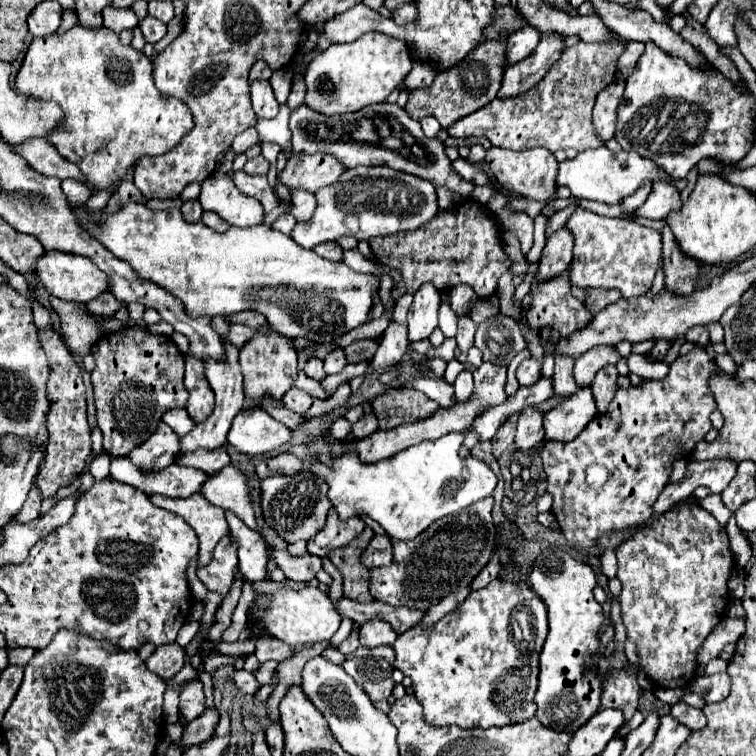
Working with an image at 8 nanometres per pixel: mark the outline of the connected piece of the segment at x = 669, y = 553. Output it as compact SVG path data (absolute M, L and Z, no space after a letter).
M677 504L665 516L655 520L651 528L641 530L631 540L625 540L615 552L619 560L617 578L623 588L619 594L621 618L627 628L627 638L637 646L639 664L657 688L689 686L697 668L697 650L709 632L721 622L731 600L727 582L735 568L735 556L725 528L701 506Z

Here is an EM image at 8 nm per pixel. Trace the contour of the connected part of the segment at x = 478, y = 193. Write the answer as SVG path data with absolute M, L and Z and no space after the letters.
M491 185L476 186L472 193L472 197L481 204L487 204L493 195L494 186Z

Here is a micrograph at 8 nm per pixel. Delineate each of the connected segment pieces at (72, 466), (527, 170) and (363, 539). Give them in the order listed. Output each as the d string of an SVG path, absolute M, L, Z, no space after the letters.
M53 328L39 330L39 344L47 354L49 362L49 380L47 380L47 430L49 430L49 442L47 442L47 454L41 464L41 470L37 474L37 488L41 492L41 498L55 496L61 486L69 486L85 468L87 456L91 454L91 436L89 436L89 424L87 424L87 406L85 406L85 386L81 378L81 368L73 360L71 352L63 344L59 332Z
M491 146L487 150L485 162L487 162L489 170L493 172L493 176L497 178L497 182L509 192L523 194L523 196L537 200L537 202L547 202L555 194L559 162L555 160L553 152L549 152L547 148L531 148L531 150L513 152L513 150Z
M365 528L359 538L355 538L351 544L337 548L335 552L329 554L331 562L339 568L339 572L343 574L343 594L351 600L359 600L359 602L371 602L371 594L367 588L369 582L369 570L363 568L361 564L361 552L367 548L369 540L373 538L373 530Z

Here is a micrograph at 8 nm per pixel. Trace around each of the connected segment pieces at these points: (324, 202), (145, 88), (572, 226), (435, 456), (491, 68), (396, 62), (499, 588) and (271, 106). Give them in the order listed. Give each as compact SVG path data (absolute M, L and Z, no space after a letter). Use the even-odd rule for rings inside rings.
M359 166L345 170L335 184L321 188L315 198L317 208L311 220L297 224L291 234L291 238L303 248L313 248L315 244L337 240L341 236L371 240L375 236L411 232L433 220L439 212L435 186L431 182L383 166Z
M81 24L73 26L69 32L65 32L63 36L57 36L57 34L51 34L47 38L35 38L25 54L25 60L21 64L21 70L17 74L17 80L15 80L15 86L19 92L35 98L35 100L55 100L61 108L63 108L63 128L59 128L59 132L51 132L51 136L47 136L45 140L69 162L77 164L79 170L83 172L85 176L85 184L95 188L95 190L113 190L121 184L121 180L127 176L129 170L135 168L137 160L145 158L145 156L157 156L157 154L165 154L169 152L187 132L191 132L191 128L195 126L195 120L191 116L191 112L187 110L187 106L181 104L181 100L175 100L173 96L163 96L157 88L155 88L155 82L153 82L153 62L143 54L143 52L137 52L135 48L131 46L123 46L117 38L117 34L109 32L107 28L99 28L99 30L89 30L89 28L83 28Z
M575 210L567 220L569 230L575 236L575 254L571 266L571 284L579 288L619 288L623 298L643 296L653 282L659 256L661 234L637 224L635 220L607 218L589 210Z
M329 424L319 434L307 438L305 446L313 456L311 472L321 480L327 480L327 496L341 520L367 514L381 524L389 538L413 540L439 518L463 510L477 500L493 494L497 486L497 476L483 460L475 456L459 456L463 440L463 433L452 432L437 440L423 440L375 464L365 464L359 460L359 454L355 450L343 452L339 456L333 454L335 446L349 446L353 440L331 436ZM321 454L327 454L333 466L325 466L319 460Z
M499 36L499 40L483 40L483 44L479 44L479 48L475 48L475 52L471 52L471 56L463 60L463 64L455 64L455 68L447 68L447 72L439 72L429 88L409 90L405 112L417 122L427 116L435 116L443 128L449 128L463 116L469 116L471 112L489 104L497 96L501 88L503 72L509 66L505 56L507 38L509 36Z
M367 32L351 44L331 44L327 50L317 54L307 68L305 104L325 116L357 112L359 108L387 100L387 96L411 72L411 64L411 48L407 48L403 40L383 36L381 32Z
M493 580L489 586L471 592L465 602L455 608L453 612L449 612L445 618L441 618L435 626L429 628L409 628L407 632L403 632L397 642L395 642L395 668L399 668L403 674L411 676L413 680L413 690L415 690L415 698L419 700L419 704L423 706L423 716L425 722L433 728L445 728L445 726L459 726L459 728L491 728L491 726L503 726L503 724L519 724L519 720L529 720L535 716L535 702L533 696L537 692L537 682L539 682L539 652L543 650L543 640L547 640L547 610L543 600L525 584L509 584L503 580Z
M267 80L251 82L251 104L259 118L275 118L279 112L279 102L275 100L273 88Z

